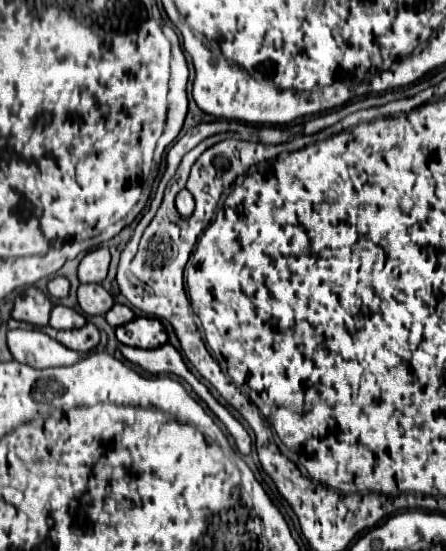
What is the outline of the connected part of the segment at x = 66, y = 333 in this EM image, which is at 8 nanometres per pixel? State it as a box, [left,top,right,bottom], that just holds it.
[47,324,99,354]

